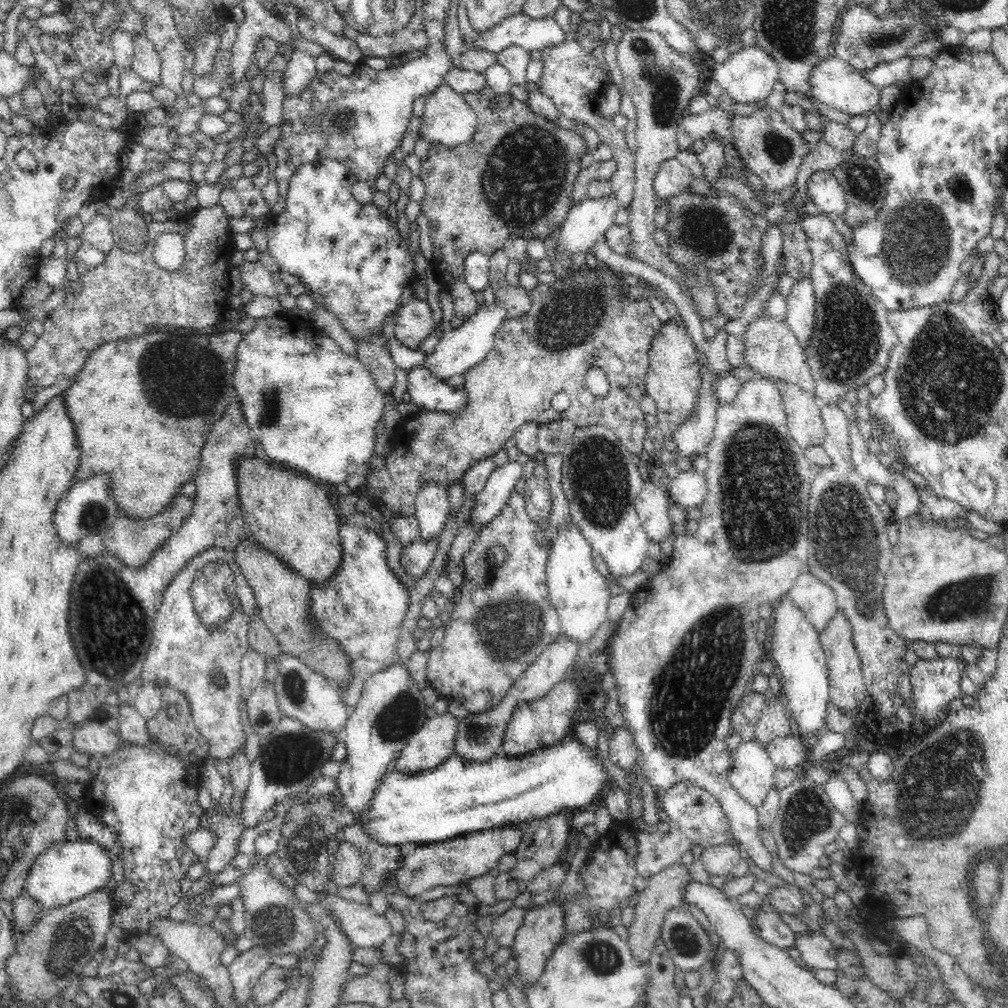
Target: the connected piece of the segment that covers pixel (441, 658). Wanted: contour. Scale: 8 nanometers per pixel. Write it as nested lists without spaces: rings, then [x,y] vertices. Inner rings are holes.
[[[512,489],[508,502],[498,516],[478,531],[474,544],[464,555],[465,579],[457,589],[450,621],[444,626],[444,640],[440,646],[428,651],[426,675],[438,695],[459,702],[469,712],[486,712],[499,704],[514,682],[544,653],[549,644],[560,638],[561,622],[549,599],[546,578],[550,544],[551,540],[544,535],[542,524],[529,517],[523,495]],[[496,545],[504,546],[506,556],[502,566],[493,569],[486,563],[484,552]]]

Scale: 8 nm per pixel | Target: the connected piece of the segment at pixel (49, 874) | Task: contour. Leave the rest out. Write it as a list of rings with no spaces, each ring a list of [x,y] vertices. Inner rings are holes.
[[[80,837],[75,842],[60,841],[41,852],[30,866],[25,880],[25,890],[36,902],[46,909],[58,908],[78,900],[109,883],[112,863],[98,842]]]

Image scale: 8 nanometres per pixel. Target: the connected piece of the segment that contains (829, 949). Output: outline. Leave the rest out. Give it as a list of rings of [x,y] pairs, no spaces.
[[[811,931],[810,934],[795,934],[793,946],[801,952],[804,962],[814,969],[830,970],[836,963],[840,948],[822,933]]]

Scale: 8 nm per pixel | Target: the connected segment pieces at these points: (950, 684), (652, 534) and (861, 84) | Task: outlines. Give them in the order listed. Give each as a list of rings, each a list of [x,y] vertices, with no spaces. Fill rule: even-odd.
[[[961,645],[962,655],[960,659],[943,658],[938,656],[930,661],[918,661],[911,670],[911,683],[913,691],[914,711],[911,714],[925,722],[938,716],[938,712],[944,712],[949,708],[950,702],[960,696],[961,676],[966,674],[966,666],[978,666],[978,660],[982,656],[982,646],[965,646]]]
[[[657,479],[643,482],[642,490],[635,500],[635,509],[650,541],[660,543],[670,534],[671,529],[675,529],[669,517],[671,503],[668,491]]]
[[[836,55],[828,56],[814,66],[810,73],[809,85],[814,100],[846,113],[850,118],[860,116],[860,114],[868,116],[880,102],[881,88],[874,86],[869,80],[866,80],[862,71],[856,70]]]

